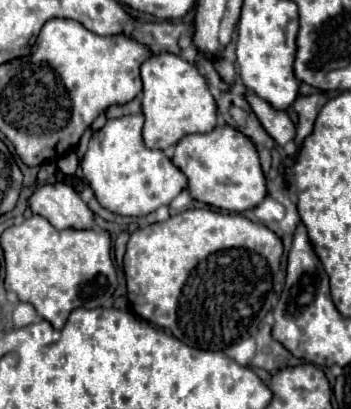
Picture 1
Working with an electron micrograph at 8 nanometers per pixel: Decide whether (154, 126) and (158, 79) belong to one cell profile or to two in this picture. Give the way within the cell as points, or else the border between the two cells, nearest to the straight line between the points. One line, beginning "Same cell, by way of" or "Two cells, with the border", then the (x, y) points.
Same cell, by way of (158, 103)

